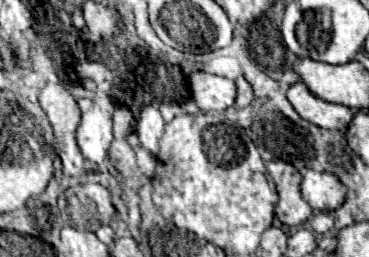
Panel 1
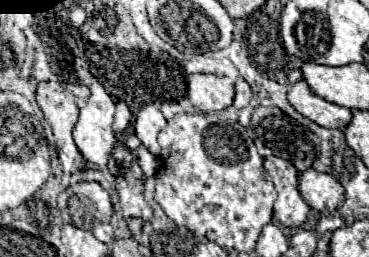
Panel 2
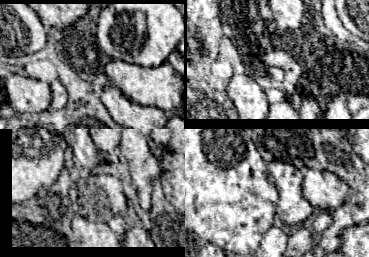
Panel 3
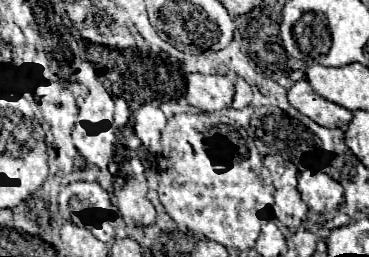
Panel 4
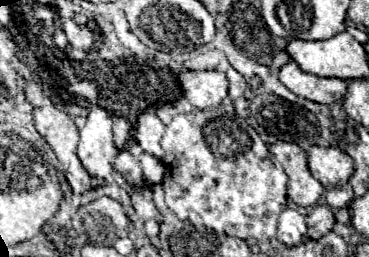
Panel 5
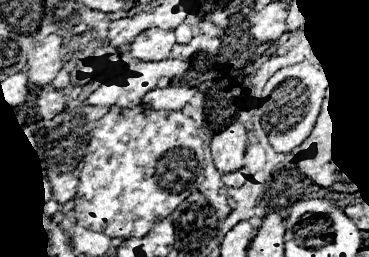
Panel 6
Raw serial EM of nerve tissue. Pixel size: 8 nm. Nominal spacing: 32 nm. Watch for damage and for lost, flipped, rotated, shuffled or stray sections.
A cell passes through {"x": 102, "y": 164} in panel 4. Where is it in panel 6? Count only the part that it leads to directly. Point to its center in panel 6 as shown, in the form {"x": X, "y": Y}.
{"x": 156, "y": 45}

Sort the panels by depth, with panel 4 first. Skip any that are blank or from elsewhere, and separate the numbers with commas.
4, 2, 5, 1, 3, 6

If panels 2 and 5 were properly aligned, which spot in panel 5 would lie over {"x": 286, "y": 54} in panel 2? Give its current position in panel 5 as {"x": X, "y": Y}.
{"x": 271, "y": 37}

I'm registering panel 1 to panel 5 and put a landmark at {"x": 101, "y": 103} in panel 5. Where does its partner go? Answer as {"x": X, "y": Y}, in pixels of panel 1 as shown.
{"x": 107, "y": 89}

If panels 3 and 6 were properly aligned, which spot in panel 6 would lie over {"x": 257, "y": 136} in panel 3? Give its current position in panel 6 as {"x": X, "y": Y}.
{"x": 194, "y": 201}

